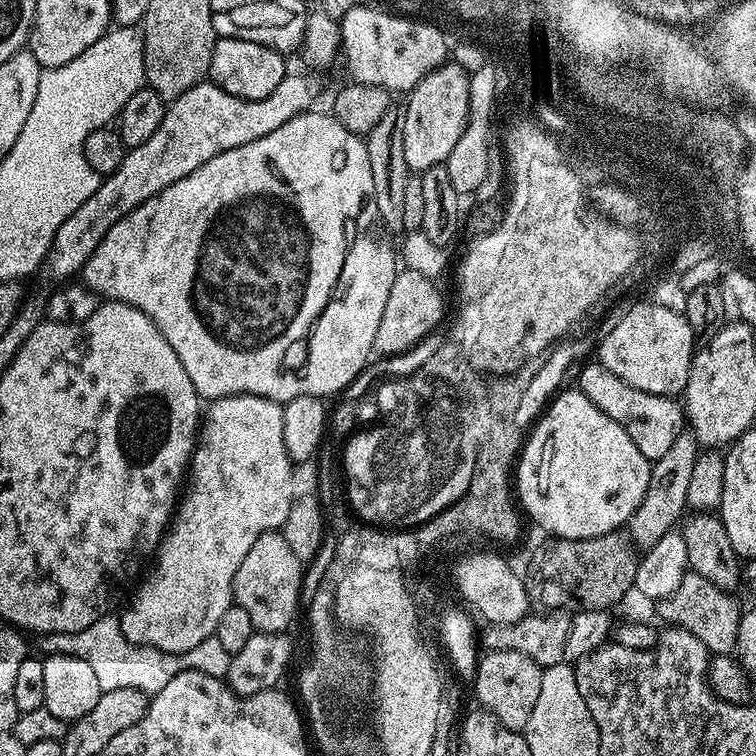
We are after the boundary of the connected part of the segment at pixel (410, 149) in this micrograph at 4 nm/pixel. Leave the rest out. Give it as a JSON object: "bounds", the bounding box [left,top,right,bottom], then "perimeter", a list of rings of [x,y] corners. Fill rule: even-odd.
{"bounds":[403,62,470,174],"perimeter":[[[445,62],[428,76],[424,76],[415,88],[407,93],[408,104],[403,105],[405,125],[403,127],[403,153],[409,169],[423,174],[429,168],[444,164],[450,150],[458,146],[458,138],[468,126],[470,110],[469,73],[455,62]]]}

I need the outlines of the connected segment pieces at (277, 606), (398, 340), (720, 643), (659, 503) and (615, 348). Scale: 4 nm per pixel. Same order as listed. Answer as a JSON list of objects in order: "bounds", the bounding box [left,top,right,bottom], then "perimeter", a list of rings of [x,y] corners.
[{"bounds":[232,530,305,633],"perimeter":[[[277,530],[274,532],[267,532],[262,534],[258,538],[258,542],[254,542],[254,546],[250,546],[250,554],[246,554],[246,559],[242,561],[242,566],[238,566],[238,574],[234,574],[234,582],[232,583],[232,595],[234,597],[235,603],[242,606],[242,610],[246,610],[246,614],[250,614],[250,622],[252,623],[253,629],[257,632],[282,632],[287,633],[289,631],[288,627],[296,620],[296,611],[301,611],[302,602],[300,606],[300,587],[304,584],[304,568],[305,565],[298,559],[297,556],[290,550],[290,545],[286,543],[286,538],[284,537],[283,531]]]},{"bounds":[373,270,444,356],"perimeter":[[[409,270],[397,271],[394,286],[390,286],[390,298],[386,300],[386,310],[374,336],[373,353],[380,356],[396,356],[407,348],[424,340],[440,324],[444,316],[444,296],[436,289],[437,281],[431,276]]]},{"bounds":[654,571,742,656],"perimeter":[[[689,571],[682,582],[678,582],[678,590],[674,590],[674,594],[670,594],[667,600],[655,601],[654,608],[665,620],[665,625],[690,630],[690,634],[697,636],[707,646],[709,653],[726,656],[736,647],[742,615],[742,608],[736,605],[732,596],[735,595],[731,591],[714,586],[714,582],[702,578],[697,572]]]},{"bounds":[626,430,697,549],"perimeter":[[[685,430],[678,434],[678,438],[674,438],[674,446],[670,446],[670,450],[666,450],[666,454],[662,454],[662,458],[658,458],[652,464],[652,473],[650,482],[646,486],[646,494],[642,498],[638,510],[634,510],[634,514],[626,525],[627,535],[637,549],[652,548],[654,542],[658,542],[658,538],[673,531],[681,523],[688,508],[686,489],[690,486],[690,474],[694,471],[697,455],[696,440],[691,431]]]},{"bounds":[598,302,694,397],"perimeter":[[[651,302],[633,303],[624,317],[610,334],[600,336],[598,340],[599,363],[606,370],[618,374],[630,386],[646,390],[650,394],[679,397],[684,391],[692,357],[694,355],[694,337],[692,327],[681,313],[666,310]]]}]

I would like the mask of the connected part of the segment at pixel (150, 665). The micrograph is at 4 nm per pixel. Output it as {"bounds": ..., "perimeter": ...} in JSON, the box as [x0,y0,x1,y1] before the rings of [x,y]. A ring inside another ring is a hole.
{"bounds":[39,614,180,694],"perimeter":[[[112,614],[105,615],[104,619],[86,626],[86,630],[78,630],[77,632],[45,632],[39,637],[42,653],[72,655],[74,658],[80,658],[88,662],[95,674],[98,674],[98,680],[105,692],[118,690],[119,688],[138,688],[141,692],[147,692],[149,694],[160,692],[162,686],[166,686],[166,682],[170,682],[170,678],[174,678],[180,673],[180,660],[172,660],[172,657],[176,653],[163,652],[145,644],[130,643],[122,630],[119,619],[115,624],[112,624],[115,618],[117,617]]]}

